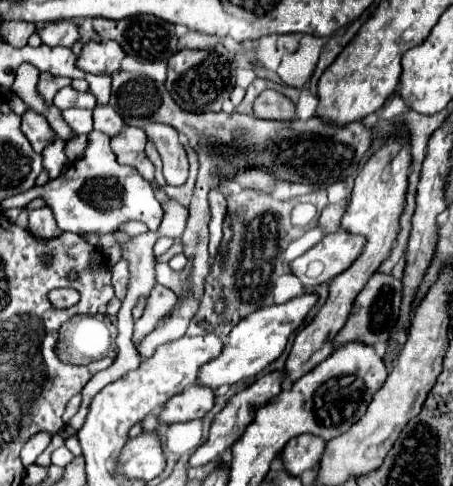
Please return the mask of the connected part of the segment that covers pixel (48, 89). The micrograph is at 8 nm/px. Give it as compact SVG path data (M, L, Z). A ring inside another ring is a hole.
M41 73L39 75L39 83L37 83L37 91L41 91L45 103L53 103L53 95L55 91L59 91L61 87L71 85L71 79L63 79L63 77L55 77L51 73Z

